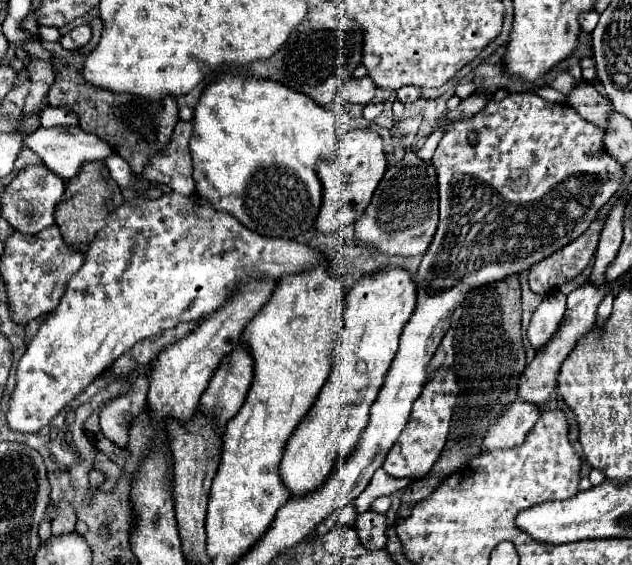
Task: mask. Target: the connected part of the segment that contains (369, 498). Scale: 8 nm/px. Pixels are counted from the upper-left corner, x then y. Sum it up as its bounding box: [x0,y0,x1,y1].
[353,469,411,513]

